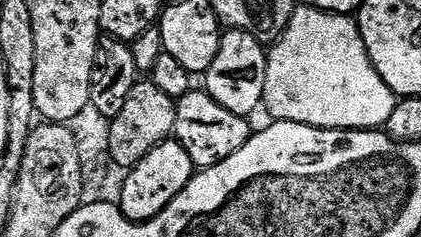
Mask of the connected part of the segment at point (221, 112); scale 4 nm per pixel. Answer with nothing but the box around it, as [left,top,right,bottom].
[173,91,252,169]

